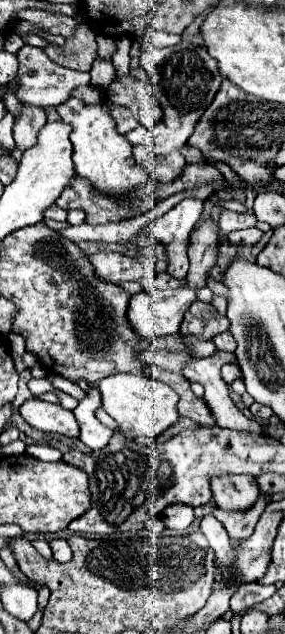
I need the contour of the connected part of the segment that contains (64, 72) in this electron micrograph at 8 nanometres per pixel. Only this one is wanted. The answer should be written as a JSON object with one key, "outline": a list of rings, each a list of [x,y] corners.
{"outline":[[[24,45],[18,51],[18,61],[20,61],[20,87],[16,89],[16,97],[24,103],[30,103],[30,105],[56,107],[60,103],[68,101],[76,87],[90,83],[90,73],[80,73],[80,71],[60,67],[54,61],[50,61],[42,49],[32,47],[32,45]]]}

